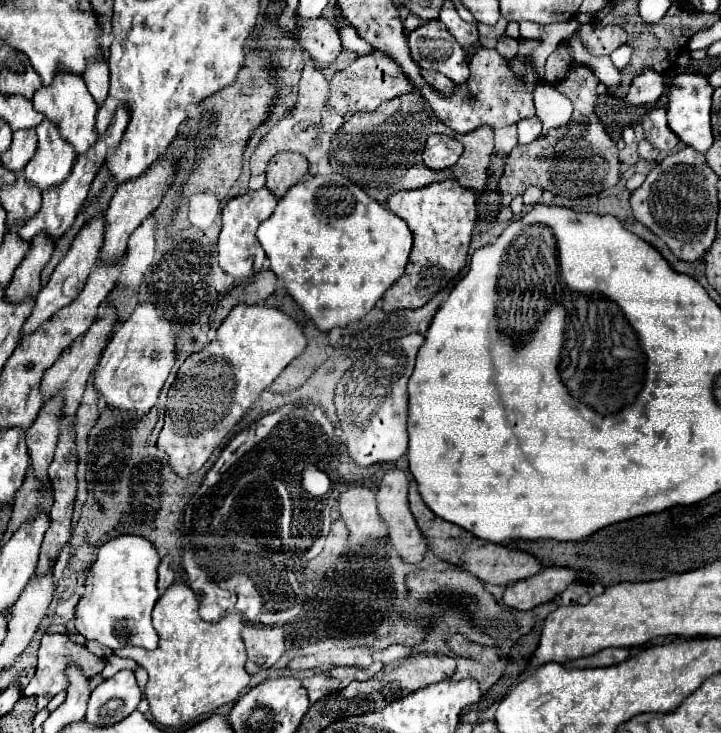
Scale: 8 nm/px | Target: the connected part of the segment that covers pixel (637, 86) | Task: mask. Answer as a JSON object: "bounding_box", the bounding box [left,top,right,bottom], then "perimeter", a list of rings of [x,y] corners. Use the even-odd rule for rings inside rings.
{"bounding_box":[628,68,664,104],"perimeter":[[[644,68],[638,76],[634,76],[630,90],[628,90],[628,102],[630,104],[656,104],[656,100],[664,92],[664,80],[662,74],[658,74],[652,68]]]}

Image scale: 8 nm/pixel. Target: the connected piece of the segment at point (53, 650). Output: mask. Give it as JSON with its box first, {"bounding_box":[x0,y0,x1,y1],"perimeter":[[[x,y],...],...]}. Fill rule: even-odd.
{"bounding_box":[24,634,106,708],"perimeter":[[[46,634],[42,638],[42,644],[40,644],[40,650],[38,650],[38,668],[36,668],[36,674],[34,678],[30,680],[30,684],[24,688],[24,696],[36,696],[36,702],[38,702],[38,708],[46,708],[46,704],[62,690],[68,688],[68,680],[64,678],[64,668],[68,662],[78,662],[80,668],[88,674],[88,676],[94,676],[94,674],[100,674],[106,666],[104,658],[98,658],[96,654],[92,654],[86,646],[78,646],[74,644],[68,634]]]}

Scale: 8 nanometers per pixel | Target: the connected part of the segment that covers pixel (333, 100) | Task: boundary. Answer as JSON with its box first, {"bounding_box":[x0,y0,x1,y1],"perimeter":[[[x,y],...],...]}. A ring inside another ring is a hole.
{"bounding_box":[328,52,412,118],"perimeter":[[[372,52],[366,56],[358,56],[346,70],[340,70],[334,74],[334,78],[330,80],[328,106],[332,106],[336,114],[344,114],[344,118],[348,118],[358,112],[376,110],[382,102],[402,96],[410,90],[412,90],[412,84],[408,82],[404,72],[398,68],[398,64],[392,62],[382,52]]]}

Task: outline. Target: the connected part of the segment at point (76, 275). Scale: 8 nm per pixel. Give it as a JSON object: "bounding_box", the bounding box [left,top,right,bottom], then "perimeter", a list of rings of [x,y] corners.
{"bounding_box":[22,218,104,336],"perimeter":[[[94,218],[90,220],[78,234],[78,238],[72,242],[72,248],[70,252],[64,256],[64,260],[56,266],[56,270],[52,272],[50,276],[50,282],[40,290],[40,294],[36,296],[36,302],[34,302],[34,310],[32,314],[28,316],[28,320],[24,322],[22,326],[22,336],[28,336],[32,334],[38,326],[42,326],[50,316],[54,316],[60,308],[64,308],[66,304],[74,302],[76,296],[80,294],[80,290],[84,288],[86,284],[86,278],[90,276],[92,268],[96,266],[96,258],[98,258],[98,250],[100,250],[100,244],[102,244],[102,232],[104,232],[104,218]]]}

